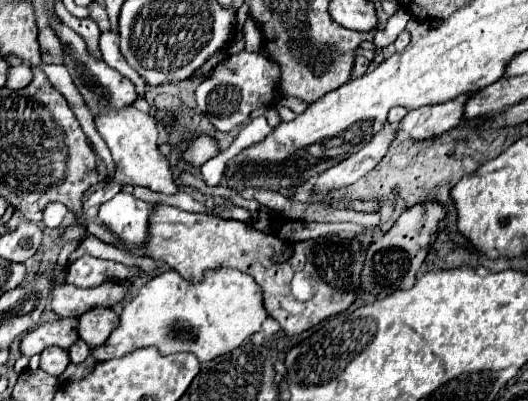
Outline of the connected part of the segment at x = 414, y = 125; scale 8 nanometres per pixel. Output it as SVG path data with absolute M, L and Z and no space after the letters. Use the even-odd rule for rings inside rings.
M459 96L451 102L411 110L399 122L397 130L409 130L409 138L415 142L435 138L435 134L443 134L461 122L465 100L467 96Z

